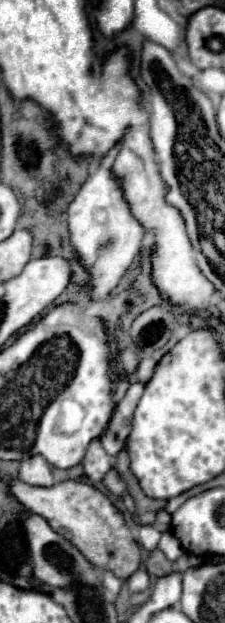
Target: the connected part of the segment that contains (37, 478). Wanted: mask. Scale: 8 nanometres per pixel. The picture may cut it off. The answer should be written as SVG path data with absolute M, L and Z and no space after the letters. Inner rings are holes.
M32 456L28 460L22 460L18 478L30 486L52 486L52 472L50 464L42 456Z

